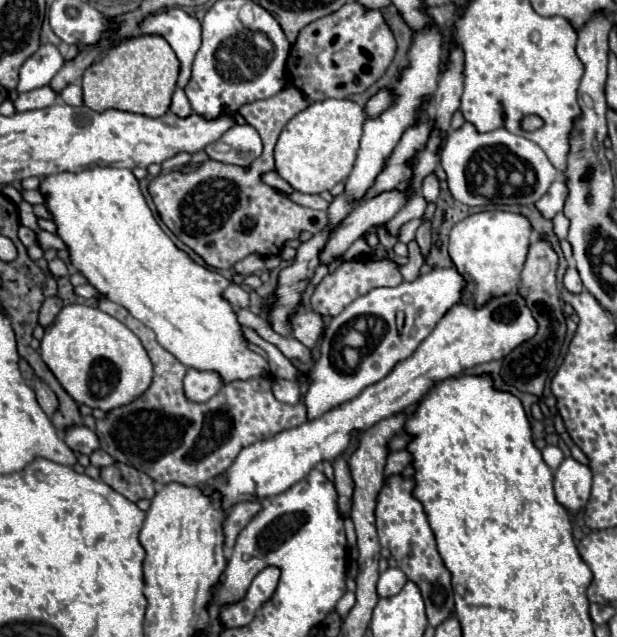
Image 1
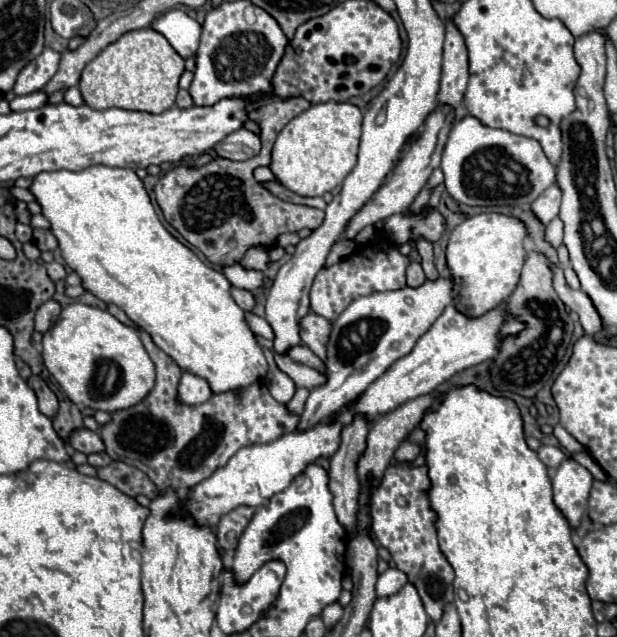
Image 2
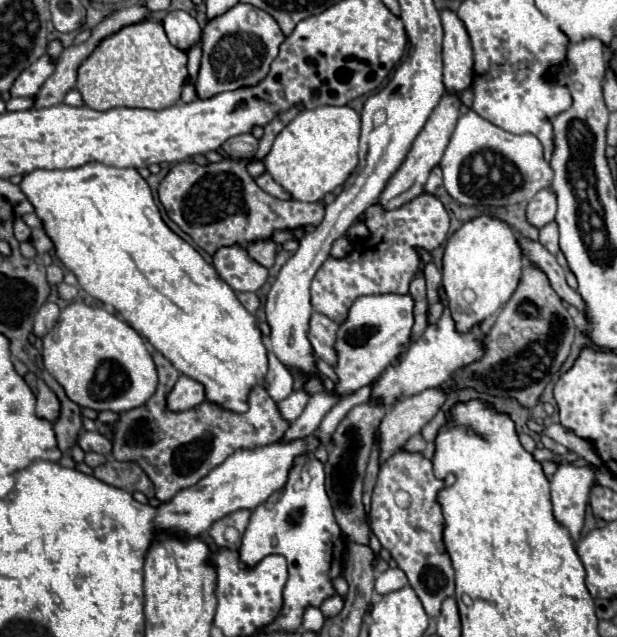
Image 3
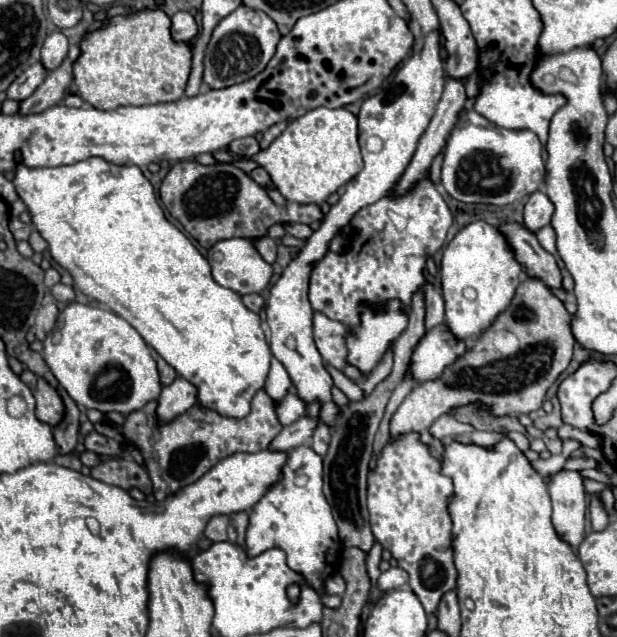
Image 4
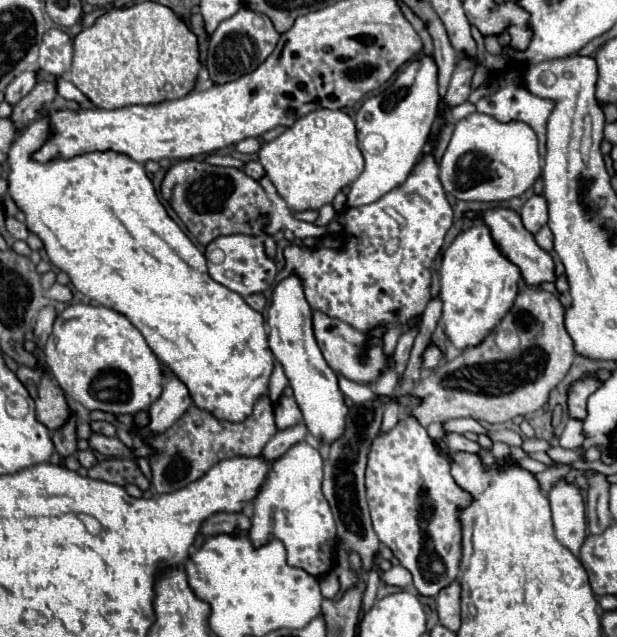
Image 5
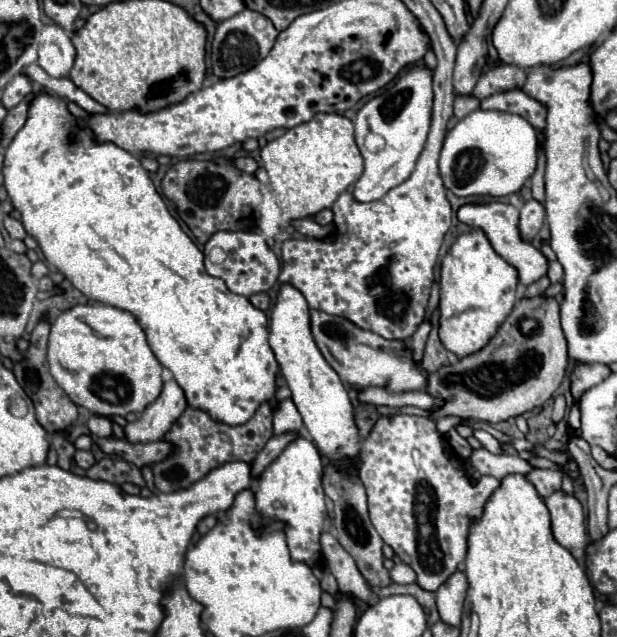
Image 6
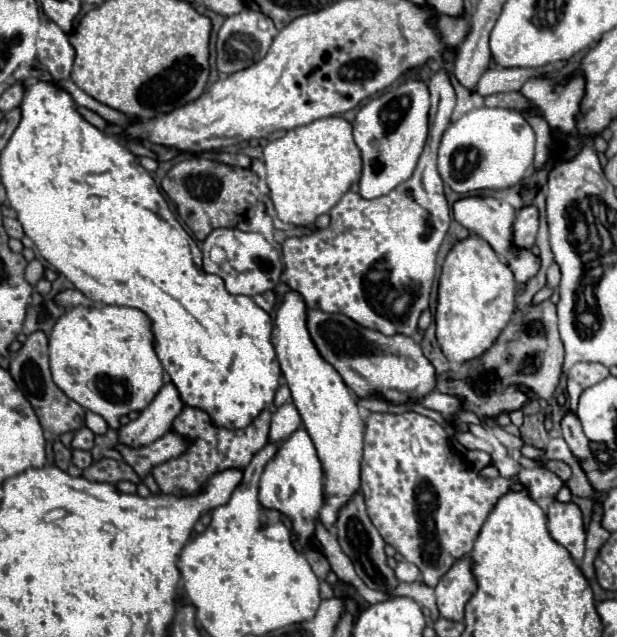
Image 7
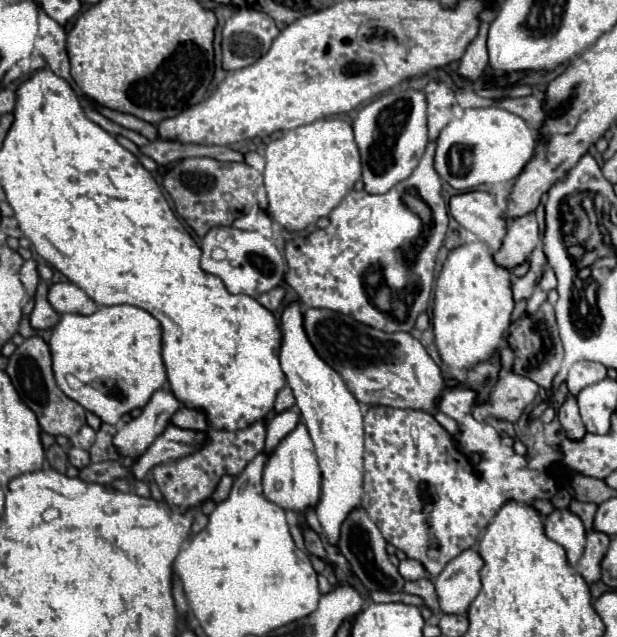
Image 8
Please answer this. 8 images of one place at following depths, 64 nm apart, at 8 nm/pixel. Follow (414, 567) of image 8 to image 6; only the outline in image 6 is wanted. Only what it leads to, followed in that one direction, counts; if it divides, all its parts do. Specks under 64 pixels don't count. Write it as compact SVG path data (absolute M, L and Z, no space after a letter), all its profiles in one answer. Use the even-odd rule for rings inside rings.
M396 564L390 570L390 576L392 576L392 582L396 582L396 584L414 584L416 582L414 570L410 566L406 566L406 564Z

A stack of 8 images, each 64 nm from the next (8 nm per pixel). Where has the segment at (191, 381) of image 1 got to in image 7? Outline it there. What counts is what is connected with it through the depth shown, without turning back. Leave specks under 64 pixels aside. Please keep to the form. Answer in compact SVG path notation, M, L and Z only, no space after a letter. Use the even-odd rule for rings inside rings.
M172 382L164 384L156 398L140 412L140 416L120 428L118 440L126 446L146 446L172 430L174 418L182 412L184 402Z

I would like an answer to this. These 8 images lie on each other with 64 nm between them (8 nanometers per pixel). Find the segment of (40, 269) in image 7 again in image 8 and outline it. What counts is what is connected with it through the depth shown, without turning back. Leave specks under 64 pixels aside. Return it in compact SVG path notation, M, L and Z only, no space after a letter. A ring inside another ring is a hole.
M26 260L26 262L24 262L24 266L22 266L22 270L20 270L20 280L22 280L22 284L26 286L28 294L32 296L34 290L36 290L36 286L38 286L38 282L40 282L36 260Z

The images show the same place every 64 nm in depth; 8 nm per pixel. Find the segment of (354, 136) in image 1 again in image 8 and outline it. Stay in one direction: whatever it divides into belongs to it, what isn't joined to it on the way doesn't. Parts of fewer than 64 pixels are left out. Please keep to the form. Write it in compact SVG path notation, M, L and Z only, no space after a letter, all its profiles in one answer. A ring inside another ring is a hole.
M338 118L316 120L286 132L266 146L264 160L268 214L288 230L304 230L318 218L328 216L360 180L360 154L352 126Z

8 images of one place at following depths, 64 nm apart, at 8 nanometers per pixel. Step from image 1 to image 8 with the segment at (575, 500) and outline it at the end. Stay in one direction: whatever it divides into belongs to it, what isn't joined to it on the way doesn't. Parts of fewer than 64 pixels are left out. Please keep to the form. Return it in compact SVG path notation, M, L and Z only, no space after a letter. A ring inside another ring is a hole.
M556 508L552 514L546 516L544 530L550 540L564 546L568 562L576 566L586 546L586 530L580 516L576 516L568 508L566 510Z

